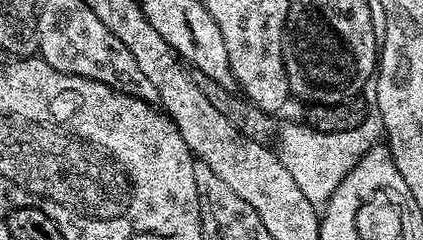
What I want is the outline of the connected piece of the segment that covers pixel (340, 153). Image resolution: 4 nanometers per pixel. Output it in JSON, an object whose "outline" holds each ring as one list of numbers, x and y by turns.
{"outline":[[372,90,363,93,363,99,370,105,367,115,352,130,324,133,315,130,304,122,290,122,276,134,278,157,296,181,296,186,315,206,324,206,332,194,339,188,340,182,356,167,368,150,377,147,383,139,383,119,376,105,376,96]]}

